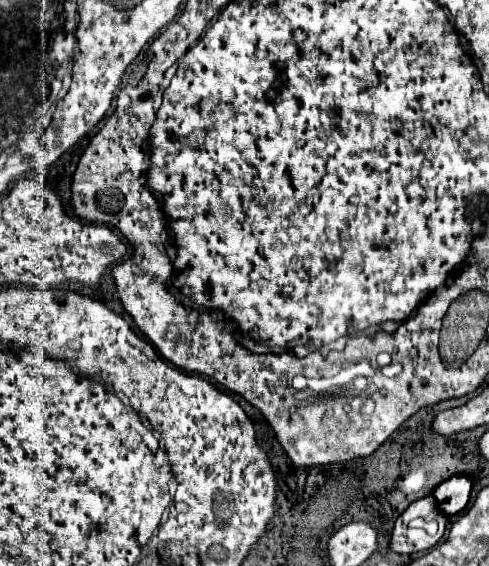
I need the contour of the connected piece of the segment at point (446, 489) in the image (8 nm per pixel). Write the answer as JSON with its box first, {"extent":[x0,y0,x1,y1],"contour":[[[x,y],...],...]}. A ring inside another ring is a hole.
{"extent":[431,476,471,516],"contour":[[[453,476],[447,482],[441,482],[431,496],[437,502],[437,508],[445,516],[457,514],[457,508],[465,508],[467,496],[471,492],[471,478],[469,476]]]}

